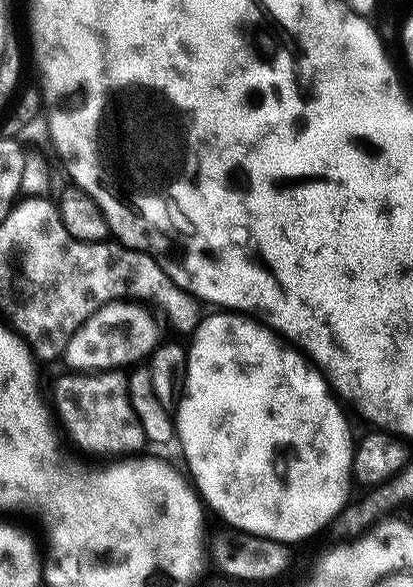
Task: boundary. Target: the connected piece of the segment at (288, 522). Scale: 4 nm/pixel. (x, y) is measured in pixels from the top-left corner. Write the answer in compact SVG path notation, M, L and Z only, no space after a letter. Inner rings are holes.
M236 312L209 313L202 317L201 323L193 329L188 339L185 385L181 387L181 397L177 399L175 407L175 442L176 445L181 445L181 454L185 457L184 469L202 503L210 511L213 509L229 525L226 527L243 534L296 544L303 541L308 534L319 533L336 514L338 517L344 511L350 501L349 482L353 478L355 434L349 431L349 422L341 411L342 403L335 397L329 383L300 350L286 344L268 326L252 317Z

